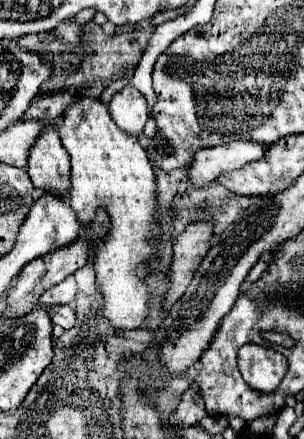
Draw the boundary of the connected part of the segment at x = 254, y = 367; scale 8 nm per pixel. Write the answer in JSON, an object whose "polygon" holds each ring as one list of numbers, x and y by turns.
{"polygon":[[244,344,238,352,238,368,252,388,260,392,272,392,284,378,288,360,278,350,258,344]]}

